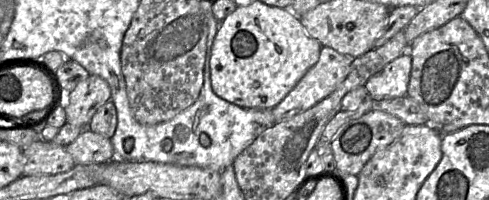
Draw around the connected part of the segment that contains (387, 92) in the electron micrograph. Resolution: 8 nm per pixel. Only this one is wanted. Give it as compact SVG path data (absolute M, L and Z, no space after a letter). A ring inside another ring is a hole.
M404 53L388 63L364 85L368 96L374 101L380 101L407 95L411 67L412 58L409 53Z

